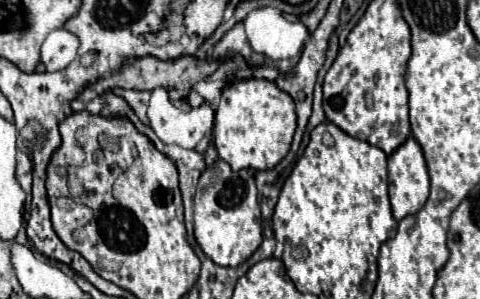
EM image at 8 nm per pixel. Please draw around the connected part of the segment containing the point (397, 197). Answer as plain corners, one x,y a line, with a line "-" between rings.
407,137
389,157
389,197
395,219
417,213
429,197
429,175
421,145

